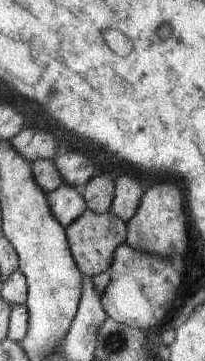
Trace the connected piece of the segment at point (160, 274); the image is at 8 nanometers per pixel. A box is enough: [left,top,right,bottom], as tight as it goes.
[102,243,182,330]

